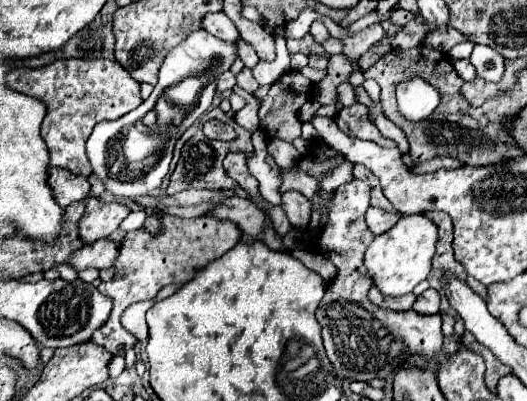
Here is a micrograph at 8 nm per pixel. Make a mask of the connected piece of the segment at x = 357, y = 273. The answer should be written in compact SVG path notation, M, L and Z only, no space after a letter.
M347 183L343 187L339 187L333 195L333 199L327 205L327 223L323 227L323 231L317 233L315 237L315 251L321 253L325 259L329 259L335 269L337 275L331 279L331 283L325 289L325 295L317 307L317 321L321 325L321 337L323 337L323 345L327 351L329 361L333 363L337 375L341 379L349 379L349 381L369 381L375 377L387 377L393 375L397 369L403 367L403 363L409 359L409 355L425 355L425 357L433 357L437 351L441 351L441 343L443 343L443 333L441 333L441 317L439 315L419 315L413 309L409 311L391 311L391 309L383 309L377 307L369 301L367 293L369 293L369 285L365 285L365 265L363 265L363 255L367 245L373 241L373 233L369 231L369 227L365 225L365 211L369 209L369 183Z

